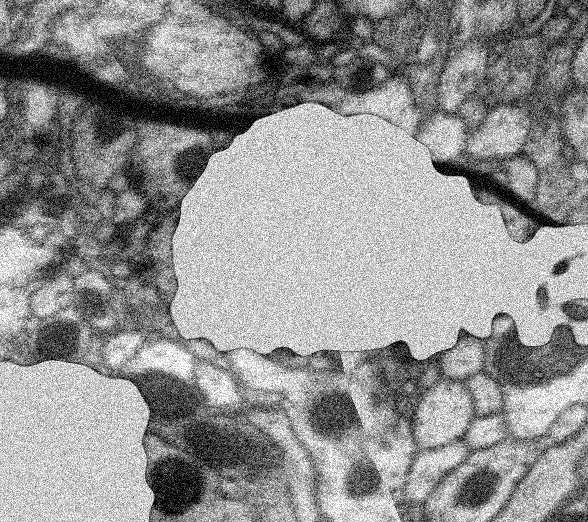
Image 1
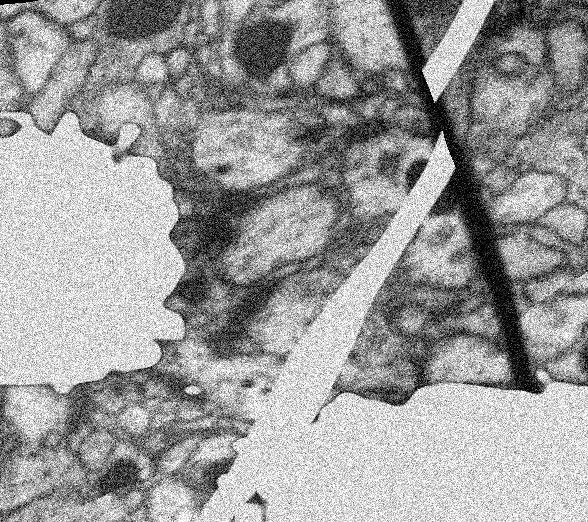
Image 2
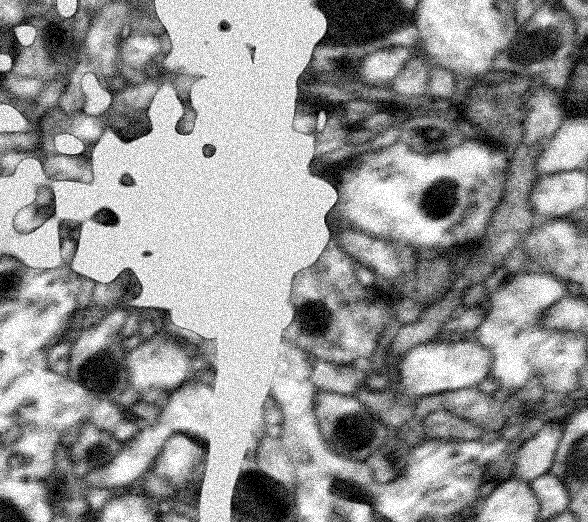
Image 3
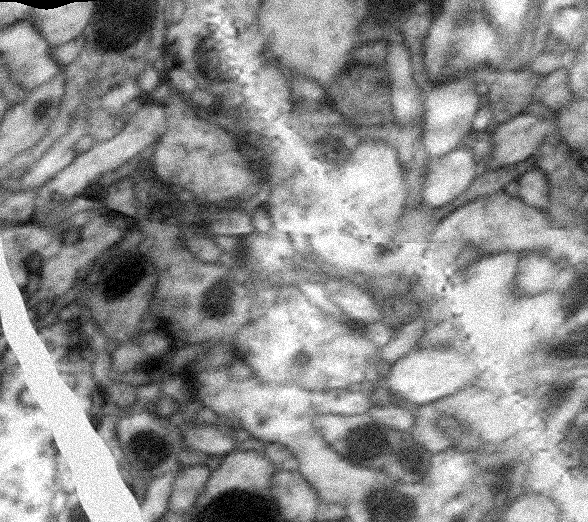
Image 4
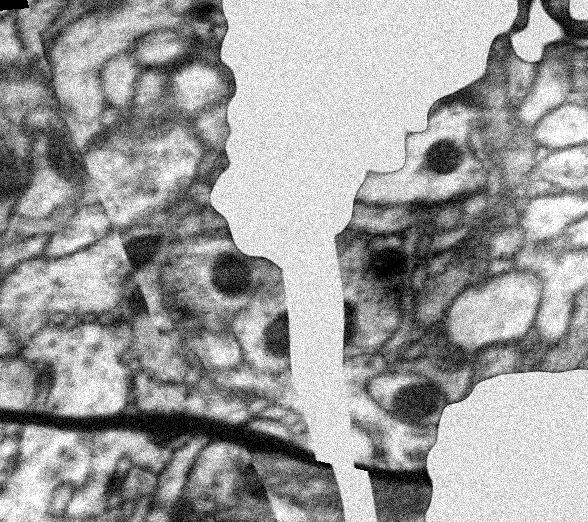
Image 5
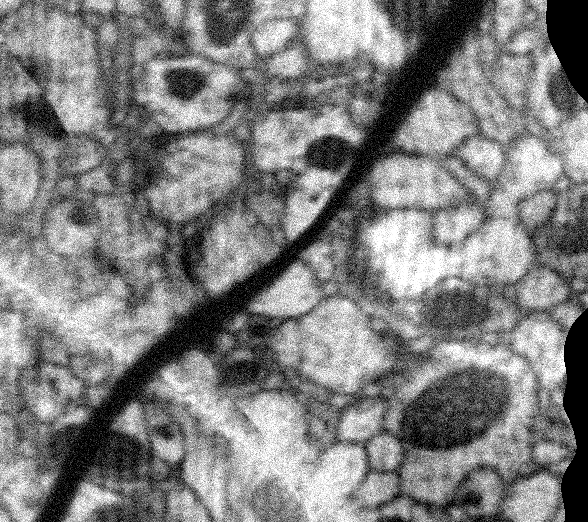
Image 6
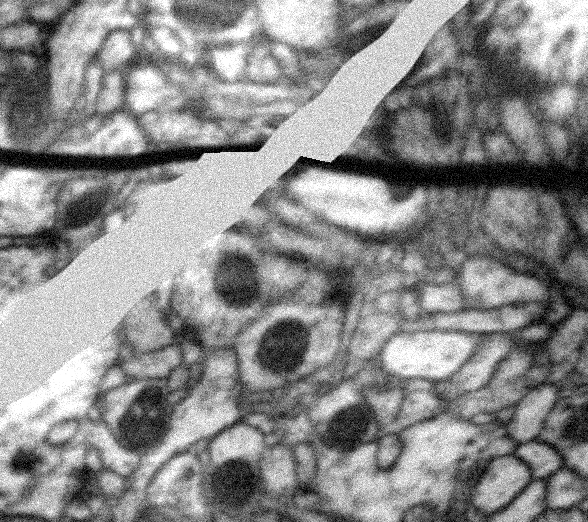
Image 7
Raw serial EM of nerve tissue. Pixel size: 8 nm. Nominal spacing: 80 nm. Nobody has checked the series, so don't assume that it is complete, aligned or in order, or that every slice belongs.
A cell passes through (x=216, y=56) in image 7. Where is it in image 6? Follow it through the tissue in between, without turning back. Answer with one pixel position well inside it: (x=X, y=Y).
(x=271, y=39)

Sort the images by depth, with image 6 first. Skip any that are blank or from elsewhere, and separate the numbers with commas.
6, 2, 1, 4, 3, 5, 7

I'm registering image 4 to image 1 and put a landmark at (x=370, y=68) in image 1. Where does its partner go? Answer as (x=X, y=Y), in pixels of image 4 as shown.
(x=343, y=135)

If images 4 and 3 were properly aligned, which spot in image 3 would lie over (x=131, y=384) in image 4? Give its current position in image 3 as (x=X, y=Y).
(x=106, y=306)

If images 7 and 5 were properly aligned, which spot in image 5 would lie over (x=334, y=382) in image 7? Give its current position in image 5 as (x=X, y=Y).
(x=394, y=364)

